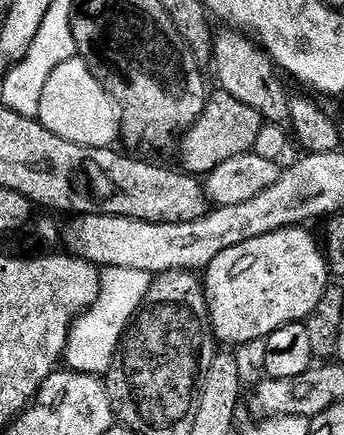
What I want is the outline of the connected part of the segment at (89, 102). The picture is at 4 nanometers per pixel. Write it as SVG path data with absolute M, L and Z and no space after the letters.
M77 55L71 58L70 61L58 65L58 68L54 69L54 73L50 75L50 80L47 81L46 88L42 93L39 121L48 131L52 131L52 133L80 146L88 146L89 148L111 148L116 143L114 141L121 138L123 132L123 112L119 100L92 70L90 62L81 55Z

